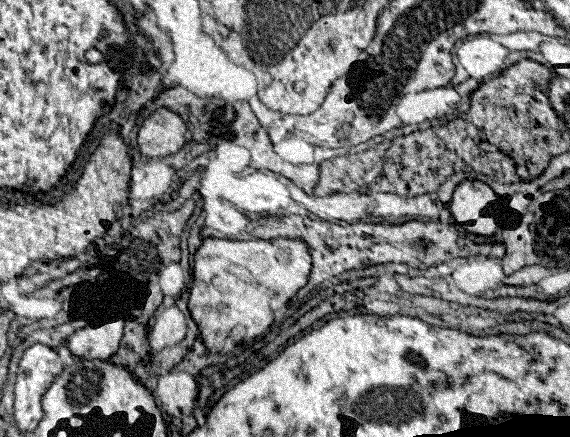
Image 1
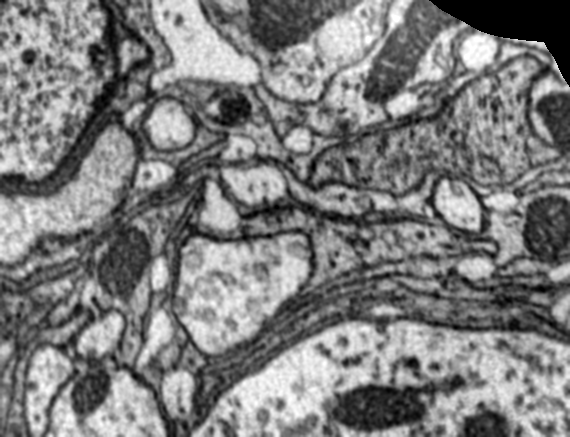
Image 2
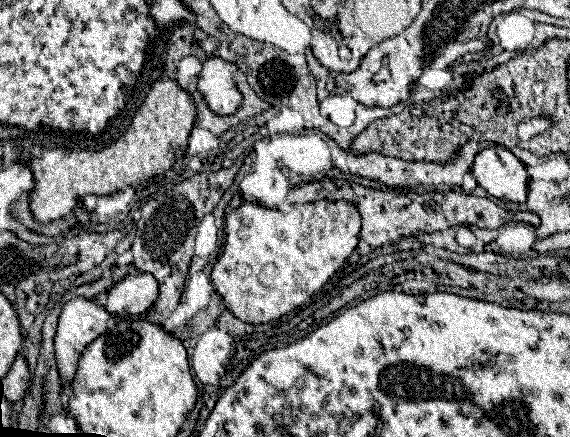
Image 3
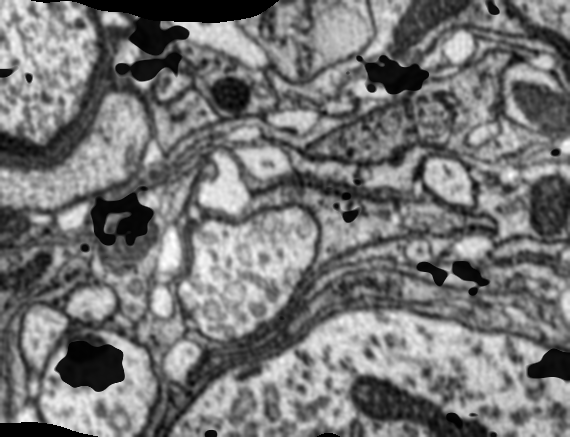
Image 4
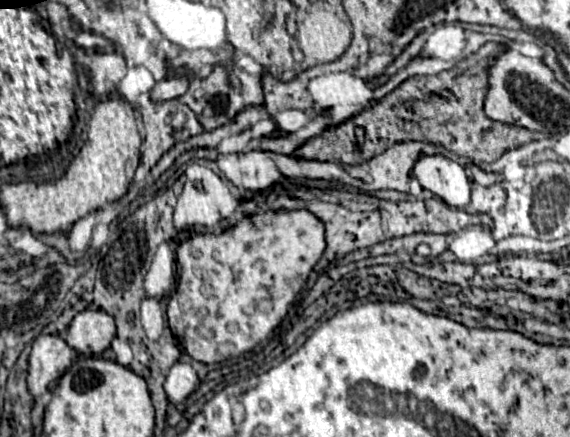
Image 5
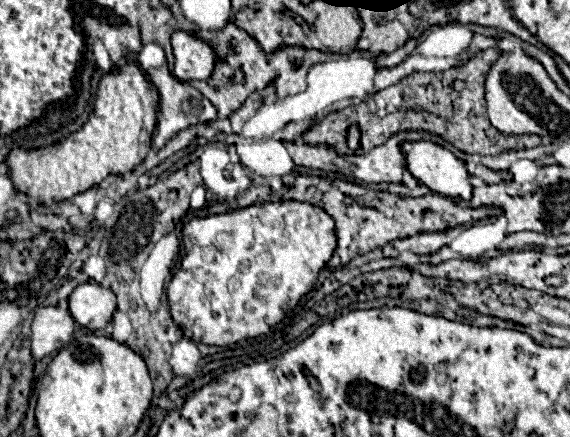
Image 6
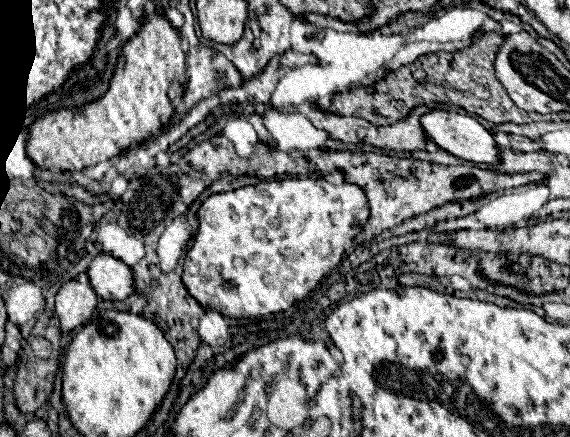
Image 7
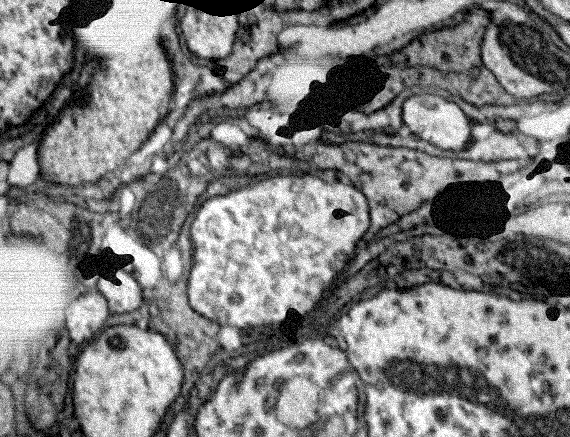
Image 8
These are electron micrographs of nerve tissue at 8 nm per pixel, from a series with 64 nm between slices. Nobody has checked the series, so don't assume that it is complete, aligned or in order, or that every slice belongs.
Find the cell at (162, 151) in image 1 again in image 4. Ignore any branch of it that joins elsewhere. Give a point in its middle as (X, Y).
(171, 84)

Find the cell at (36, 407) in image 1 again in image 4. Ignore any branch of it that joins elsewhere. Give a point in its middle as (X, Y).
(45, 325)

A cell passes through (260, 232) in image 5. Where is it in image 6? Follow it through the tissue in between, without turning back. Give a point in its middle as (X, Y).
(243, 271)

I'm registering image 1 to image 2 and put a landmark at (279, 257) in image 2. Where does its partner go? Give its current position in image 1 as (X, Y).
(287, 251)

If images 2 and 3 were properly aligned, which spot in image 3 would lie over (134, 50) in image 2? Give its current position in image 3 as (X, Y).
(183, 12)

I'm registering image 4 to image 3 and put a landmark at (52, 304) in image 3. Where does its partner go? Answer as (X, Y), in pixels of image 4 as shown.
(11, 313)

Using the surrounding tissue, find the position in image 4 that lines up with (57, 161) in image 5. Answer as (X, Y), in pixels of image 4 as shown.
(54, 139)

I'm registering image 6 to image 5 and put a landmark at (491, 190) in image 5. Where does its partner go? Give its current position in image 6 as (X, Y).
(499, 191)

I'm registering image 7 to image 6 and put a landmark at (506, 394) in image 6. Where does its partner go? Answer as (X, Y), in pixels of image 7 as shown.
(527, 372)

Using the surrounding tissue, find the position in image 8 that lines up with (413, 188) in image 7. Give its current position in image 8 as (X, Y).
(404, 185)

